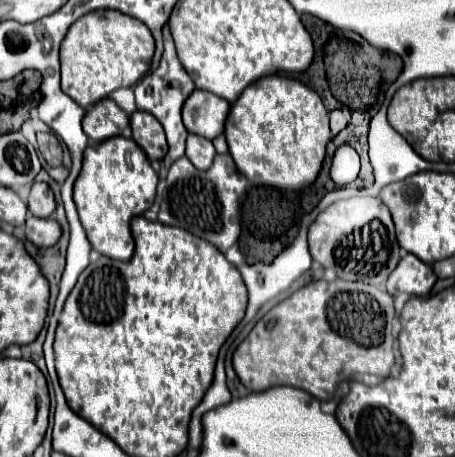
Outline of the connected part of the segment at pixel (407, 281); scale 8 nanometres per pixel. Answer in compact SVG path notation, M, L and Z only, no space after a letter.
M405 254L387 280L387 292L391 296L401 292L409 296L425 296L433 288L435 280L437 276L429 264L421 262L413 254Z

